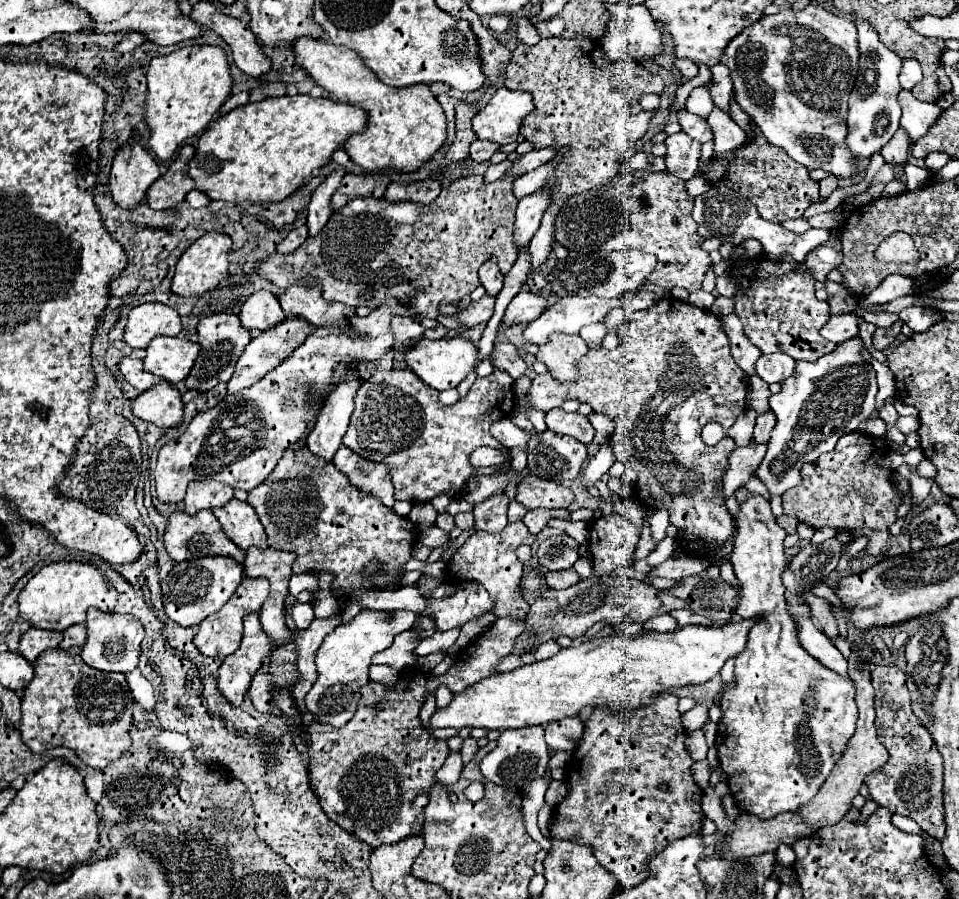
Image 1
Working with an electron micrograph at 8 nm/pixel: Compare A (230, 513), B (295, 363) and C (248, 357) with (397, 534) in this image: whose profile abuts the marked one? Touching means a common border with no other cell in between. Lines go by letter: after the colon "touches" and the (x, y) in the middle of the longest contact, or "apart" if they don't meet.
A: touches (260, 521)
B: touches (270, 472)
C: apart

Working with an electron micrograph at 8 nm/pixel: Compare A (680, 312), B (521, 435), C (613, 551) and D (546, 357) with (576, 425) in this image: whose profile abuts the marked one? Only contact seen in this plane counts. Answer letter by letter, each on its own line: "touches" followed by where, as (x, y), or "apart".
A: touches (553, 407)
B: apart
C: apart
D: apart

